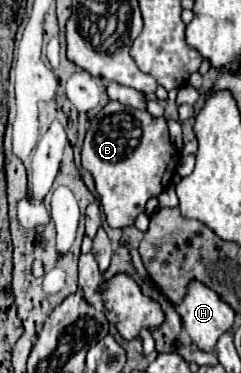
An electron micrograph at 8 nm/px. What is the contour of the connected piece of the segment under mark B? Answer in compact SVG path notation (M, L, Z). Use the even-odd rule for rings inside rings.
M109 101L95 119L89 121L89 129L85 135L85 145L81 151L83 167L93 175L95 187L101 199L101 207L105 211L107 223L111 227L127 227L133 225L135 217L143 213L149 197L157 197L173 179L173 173L179 165L179 151L171 145L167 123L163 117L155 119L147 111L139 111L133 107L125 107L117 101Z

